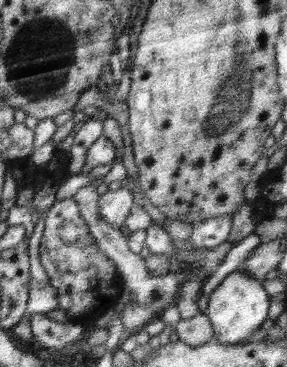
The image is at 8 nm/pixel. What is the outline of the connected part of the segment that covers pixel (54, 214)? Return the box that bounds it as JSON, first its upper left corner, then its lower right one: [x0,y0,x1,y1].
[39,198,124,324]

